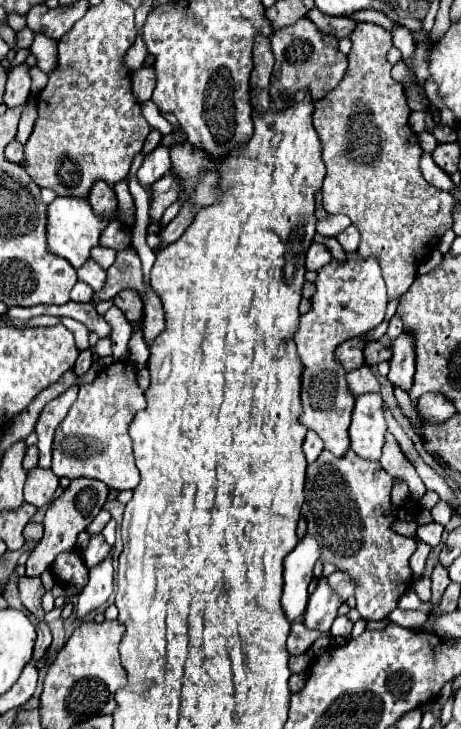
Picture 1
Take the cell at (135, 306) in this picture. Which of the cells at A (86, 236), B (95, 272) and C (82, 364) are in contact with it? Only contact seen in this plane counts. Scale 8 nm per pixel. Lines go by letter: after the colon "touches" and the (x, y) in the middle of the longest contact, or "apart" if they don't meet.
A: apart
B: apart
C: apart

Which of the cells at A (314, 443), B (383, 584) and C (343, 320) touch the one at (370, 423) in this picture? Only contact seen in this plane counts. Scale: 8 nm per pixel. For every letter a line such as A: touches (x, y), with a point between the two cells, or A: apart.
A: apart
B: touches (363, 458)
C: touches (350, 424)

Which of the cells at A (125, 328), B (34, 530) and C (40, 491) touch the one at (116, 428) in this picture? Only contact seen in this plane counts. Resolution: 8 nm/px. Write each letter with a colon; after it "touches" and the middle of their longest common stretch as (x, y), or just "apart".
A: touches (121, 360)
B: apart
C: touches (54, 472)

